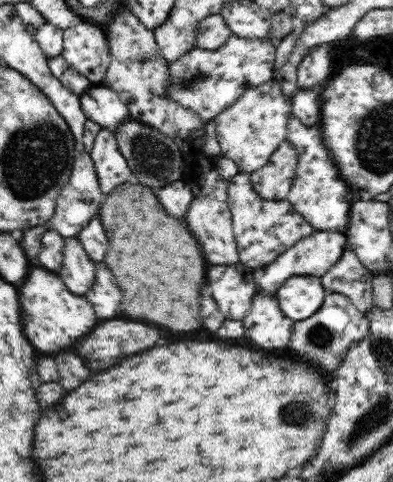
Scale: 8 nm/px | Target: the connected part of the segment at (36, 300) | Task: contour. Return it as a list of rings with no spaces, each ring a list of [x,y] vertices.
[[[40,266],[32,270],[22,284],[20,304],[25,336],[39,355],[54,356],[56,353],[62,353],[62,350],[74,346],[76,340],[86,336],[98,322],[98,316],[92,304],[86,300],[86,295],[76,296],[70,293],[59,274]]]

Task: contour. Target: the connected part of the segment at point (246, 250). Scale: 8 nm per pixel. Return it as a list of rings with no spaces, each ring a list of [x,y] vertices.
[[[238,173],[228,182],[229,208],[233,217],[233,232],[238,245],[241,265],[252,271],[268,266],[288,247],[311,236],[315,231],[312,226],[293,210],[290,202],[265,200],[253,189],[247,173]]]

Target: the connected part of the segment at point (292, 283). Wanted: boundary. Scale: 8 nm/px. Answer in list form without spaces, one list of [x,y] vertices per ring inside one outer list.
[[[294,276],[282,283],[275,297],[284,315],[301,321],[316,314],[326,295],[320,277]]]

